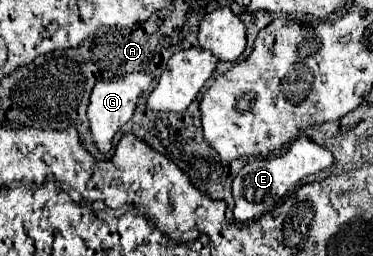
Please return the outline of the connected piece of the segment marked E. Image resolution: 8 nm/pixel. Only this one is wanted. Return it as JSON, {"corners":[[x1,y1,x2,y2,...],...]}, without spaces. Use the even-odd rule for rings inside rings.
{"corners":[[301,136,297,138,289,150,281,156,273,156,273,158,253,158,233,180,233,198,235,198,235,220,237,222,247,222,253,220,269,210,275,208,277,200,291,190,293,186,305,182,309,176,319,174,327,168,333,166,333,154,327,148,317,146,313,140]]}

